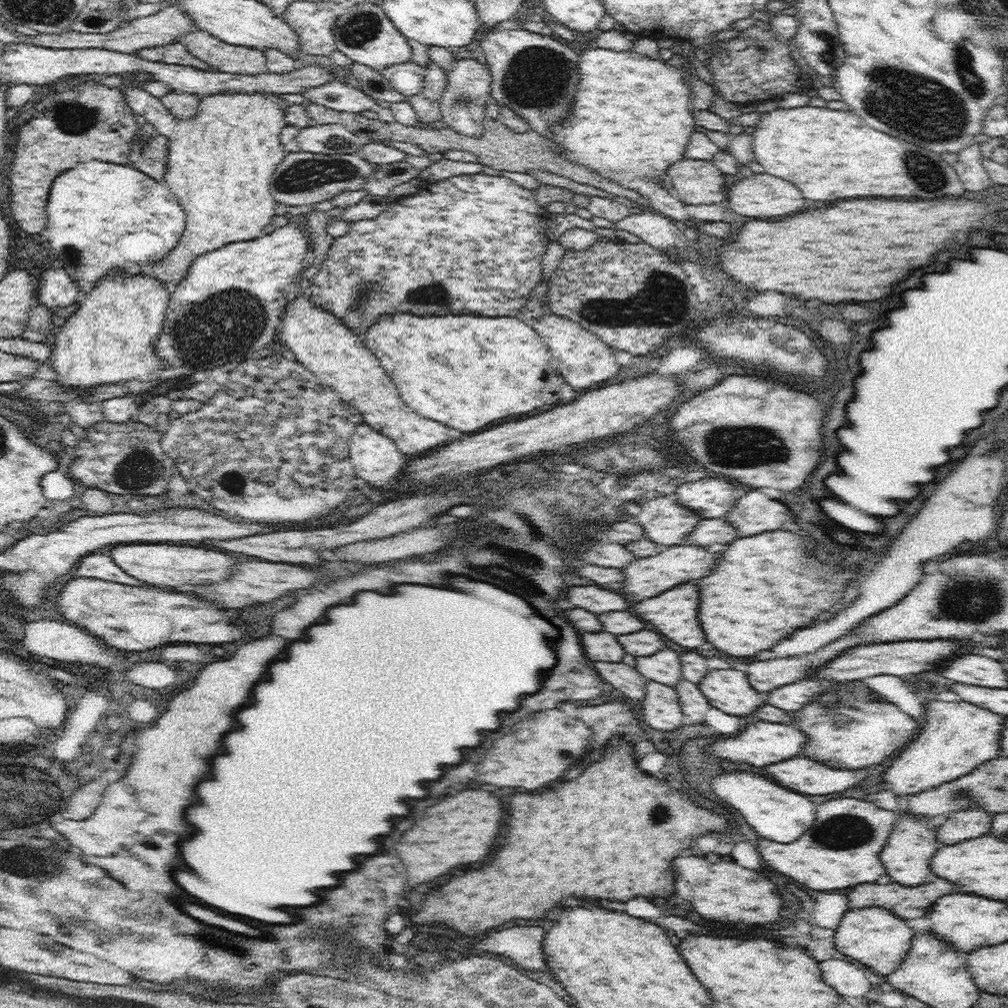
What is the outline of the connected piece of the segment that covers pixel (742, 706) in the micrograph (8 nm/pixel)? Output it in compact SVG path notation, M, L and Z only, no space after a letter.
M733 668L709 670L697 685L711 707L714 706L714 708L718 708L718 710L722 710L724 714L730 714L730 716L743 717L752 714L754 710L765 704L764 700L760 698L760 694L768 694L768 692L756 692L748 682L747 673Z

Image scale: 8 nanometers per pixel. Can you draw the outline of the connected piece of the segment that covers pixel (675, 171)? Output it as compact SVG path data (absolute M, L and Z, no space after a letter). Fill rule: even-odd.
M680 159L671 164L666 172L670 176L673 186L673 192L678 195L682 201L691 204L721 204L723 205L727 198L727 189L724 186L724 173L709 160Z

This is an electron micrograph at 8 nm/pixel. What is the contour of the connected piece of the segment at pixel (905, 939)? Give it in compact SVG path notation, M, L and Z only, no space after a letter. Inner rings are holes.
M868 906L844 913L835 930L834 942L837 951L844 956L858 960L872 972L887 977L902 964L913 938L913 929L908 927L906 920L898 918L885 908Z

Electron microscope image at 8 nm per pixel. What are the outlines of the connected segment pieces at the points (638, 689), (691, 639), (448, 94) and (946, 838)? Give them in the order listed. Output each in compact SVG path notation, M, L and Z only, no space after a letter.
M594 662L594 668L608 684L612 684L618 692L625 694L630 701L638 702L644 698L649 680L640 676L640 672L636 672L632 666L612 664L612 662L610 664Z
M680 584L676 588L670 588L668 592L662 592L660 596L642 600L634 606L634 612L638 614L640 620L650 622L660 634L668 636L672 642L676 642L684 648L698 648L698 646L706 644L700 622L694 616L698 612L698 588L694 584Z
M481 59L455 60L446 71L447 83L440 99L441 120L464 136L478 136L484 131L484 110L491 99L492 77L489 66Z
M981 808L956 812L935 830L935 837L940 845L954 846L966 840L979 838L991 829L992 815L986 815Z

